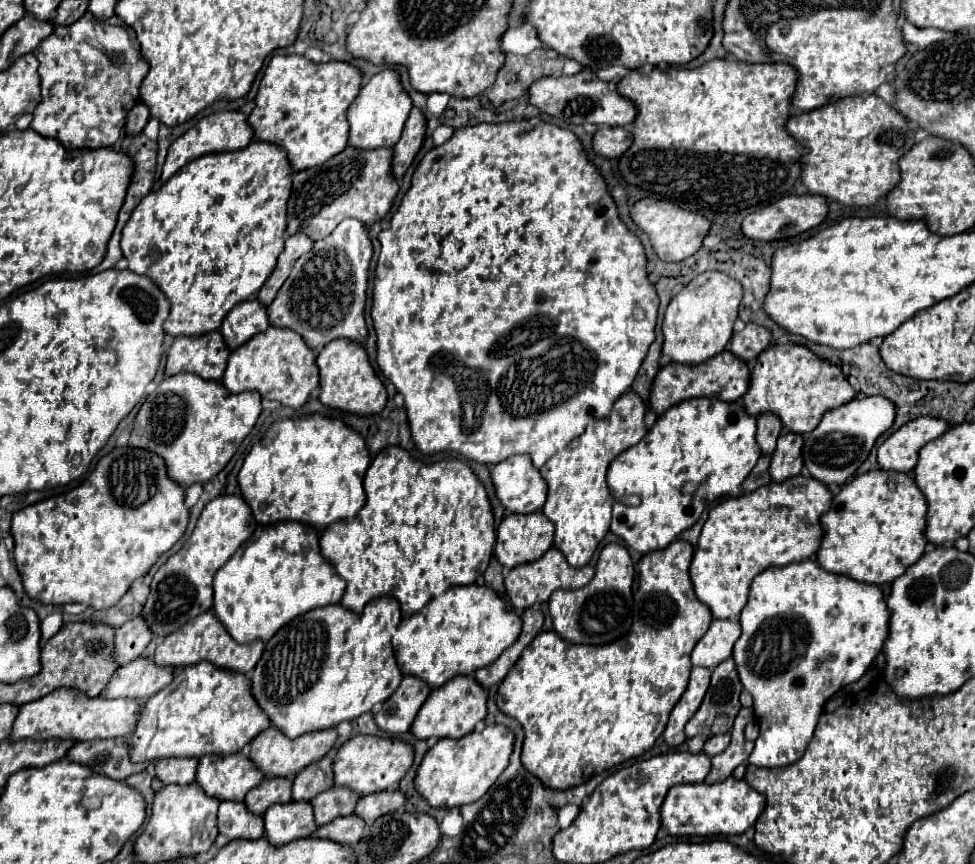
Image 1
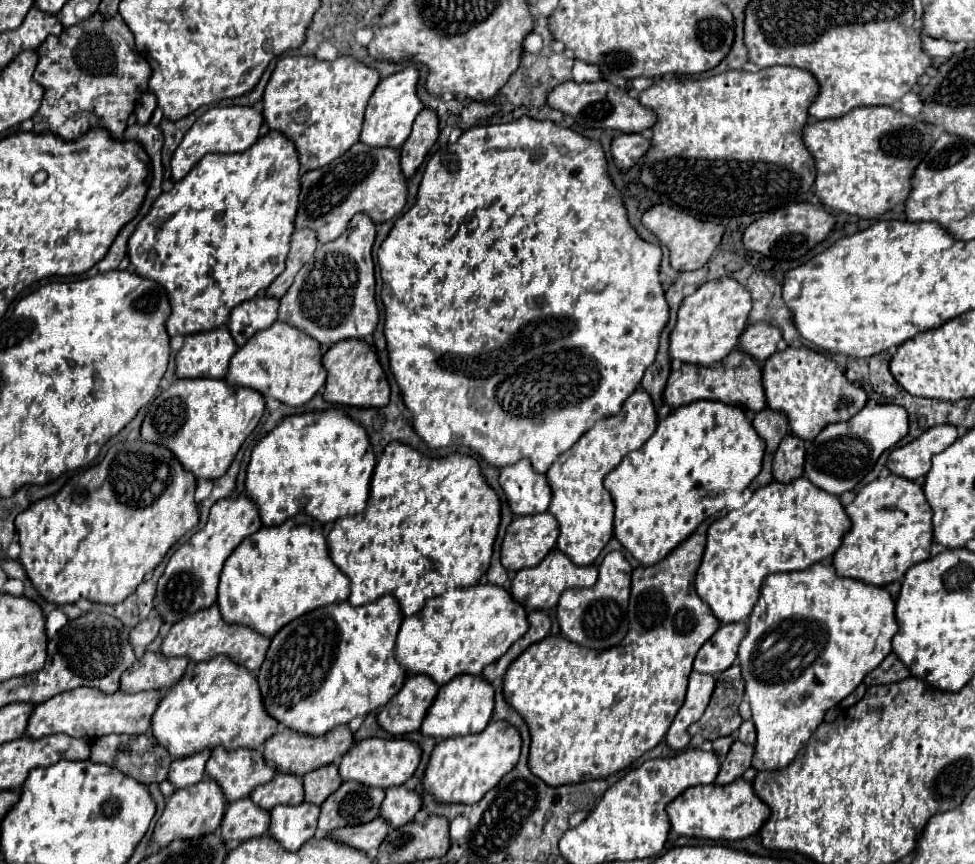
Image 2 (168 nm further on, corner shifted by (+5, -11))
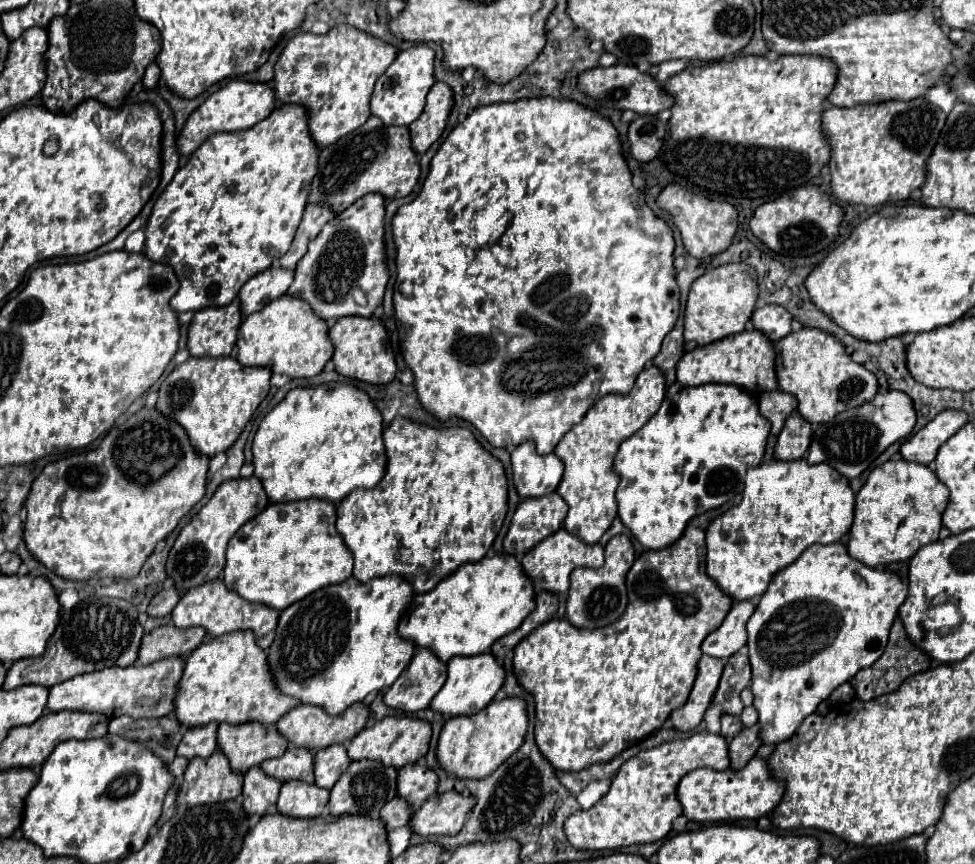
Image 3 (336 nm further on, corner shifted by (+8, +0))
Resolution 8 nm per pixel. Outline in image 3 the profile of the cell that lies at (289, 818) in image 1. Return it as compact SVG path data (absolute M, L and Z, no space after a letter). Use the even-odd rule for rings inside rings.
M285 782L279 792L277 812L291 818L315 818L327 812L329 790L305 782Z

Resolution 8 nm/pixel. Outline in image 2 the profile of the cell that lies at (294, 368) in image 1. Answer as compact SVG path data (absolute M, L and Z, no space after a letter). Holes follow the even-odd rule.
M276 321L272 327L258 331L244 347L236 351L226 375L230 385L256 389L264 397L274 397L290 407L308 403L326 383L326 369L322 365L322 347L300 329Z

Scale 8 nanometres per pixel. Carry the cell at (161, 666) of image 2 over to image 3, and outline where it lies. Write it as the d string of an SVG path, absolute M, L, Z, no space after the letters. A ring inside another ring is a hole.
M159 626L153 632L143 636L137 664L149 666L157 660L171 658L171 656L185 658L203 642L203 638L205 638L205 630L201 628L179 630L175 626Z

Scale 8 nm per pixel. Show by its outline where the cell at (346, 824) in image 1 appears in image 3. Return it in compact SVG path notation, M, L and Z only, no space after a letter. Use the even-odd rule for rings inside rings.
M393 798L393 802L387 802L381 808L381 820L383 820L387 832L393 828L399 828L399 826L407 826L409 818L411 818L411 808L401 798Z

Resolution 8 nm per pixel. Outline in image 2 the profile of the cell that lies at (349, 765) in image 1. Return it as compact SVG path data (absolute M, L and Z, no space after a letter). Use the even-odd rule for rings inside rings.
M370 737L356 743L340 761L340 775L344 781L360 781L364 785L378 785L378 787L396 787L404 785L420 765L422 749L408 741L408 739L380 739Z

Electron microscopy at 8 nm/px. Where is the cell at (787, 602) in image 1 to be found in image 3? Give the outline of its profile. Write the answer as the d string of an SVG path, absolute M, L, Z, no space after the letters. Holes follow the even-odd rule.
M841 542L827 546L813 544L797 558L797 562L779 570L747 622L747 650L753 670L751 692L755 696L753 706L759 712L761 726L759 740L769 746L785 742L785 738L791 738L801 722L813 714L839 684L851 680L861 668L877 662L905 598L907 586L897 574L875 570L853 560Z

